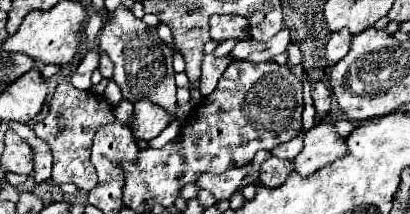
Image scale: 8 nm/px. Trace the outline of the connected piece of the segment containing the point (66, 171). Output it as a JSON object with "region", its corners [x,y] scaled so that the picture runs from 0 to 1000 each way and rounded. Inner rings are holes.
{"region":[[[149,388],[139,407],[120,491],[120,528],[110,537],[105,565],[80,584],[85,631],[124,687],[124,715],[129,715],[124,836],[134,864],[178,855],[198,893],[217,893],[227,883],[227,864],[237,864],[237,818],[217,743],[222,659],[232,612],[276,556],[280,556],[276,500],[256,472],[256,453],[241,453],[222,425],[193,425],[173,388]]]}

